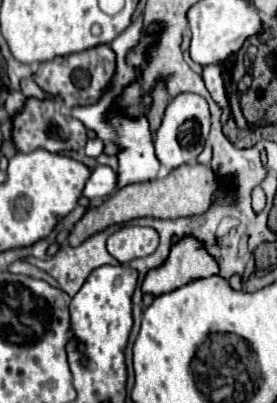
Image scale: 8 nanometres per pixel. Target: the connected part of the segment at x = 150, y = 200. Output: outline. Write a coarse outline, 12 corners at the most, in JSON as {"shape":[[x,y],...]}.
{"shape":[[184,164],[124,186],[70,230],[68,244],[136,218],[204,214],[214,172]]}

